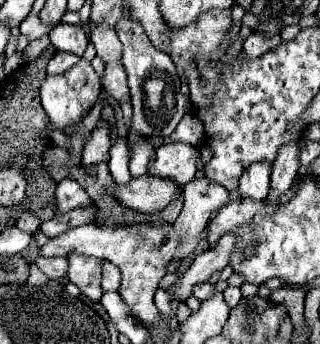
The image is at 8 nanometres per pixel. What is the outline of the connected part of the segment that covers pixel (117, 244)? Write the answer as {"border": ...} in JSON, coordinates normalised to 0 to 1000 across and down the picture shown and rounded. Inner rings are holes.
{"border":[[[272,651],[222,663],[197,674],[197,686],[159,692],[141,715],[122,721],[122,744],[166,750],[247,733],[353,762],[378,785],[378,837],[372,837],[378,866],[409,890],[416,913],[428,919],[434,936],[447,936],[447,948],[472,948],[497,924],[497,901],[478,884],[478,860],[491,849],[497,814],[516,802],[516,773],[541,750],[547,721],[553,721],[553,680],[534,651],[516,669],[484,663],[472,651],[434,651],[422,663],[359,663],[359,669]]]}

